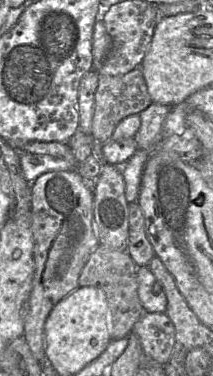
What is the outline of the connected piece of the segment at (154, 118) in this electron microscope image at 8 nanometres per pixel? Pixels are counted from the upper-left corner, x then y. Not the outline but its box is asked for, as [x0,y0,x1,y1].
[133,103,171,151]

